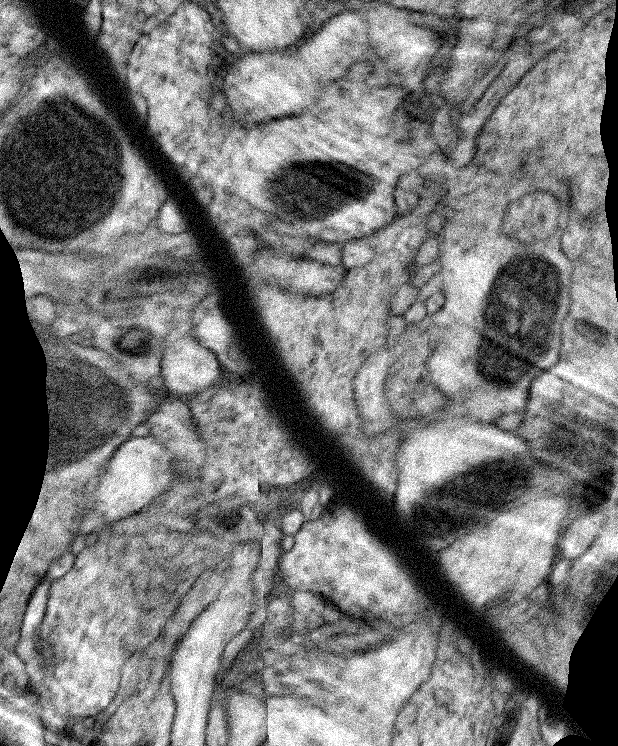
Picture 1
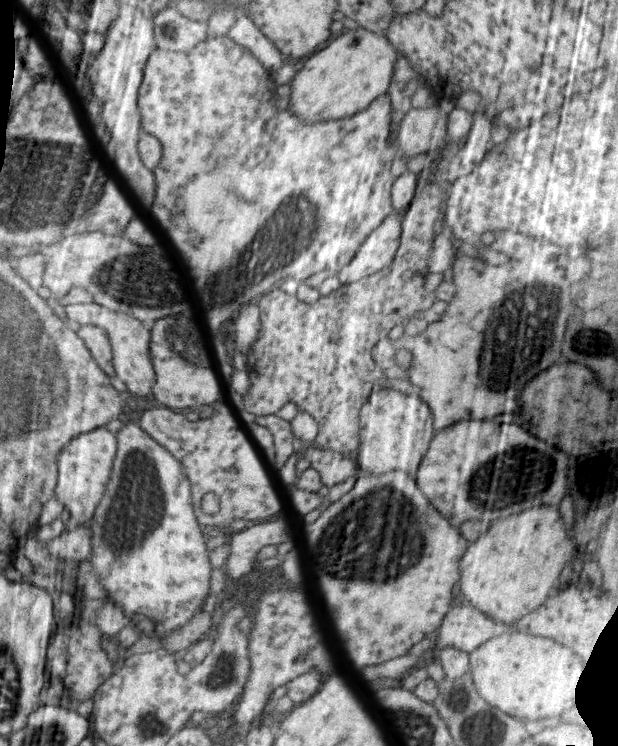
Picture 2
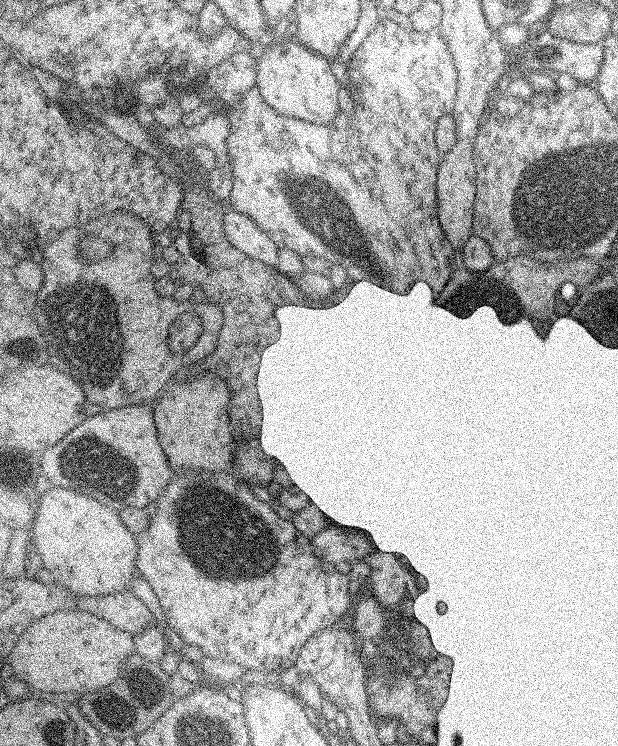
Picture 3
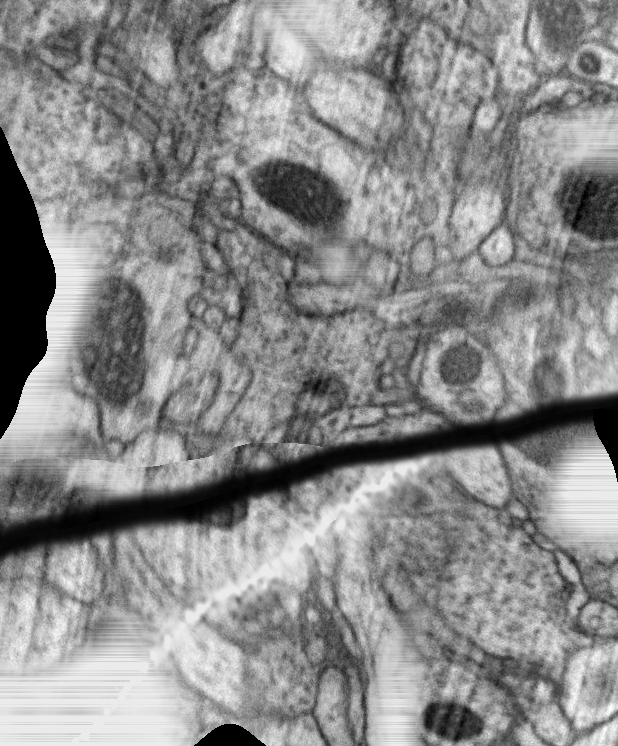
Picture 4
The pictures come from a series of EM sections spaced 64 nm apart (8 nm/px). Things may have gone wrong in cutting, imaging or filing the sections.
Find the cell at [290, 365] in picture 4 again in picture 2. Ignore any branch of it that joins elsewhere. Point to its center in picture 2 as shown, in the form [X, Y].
[319, 355]

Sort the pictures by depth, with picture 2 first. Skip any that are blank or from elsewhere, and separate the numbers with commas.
2, 3, 1, 4

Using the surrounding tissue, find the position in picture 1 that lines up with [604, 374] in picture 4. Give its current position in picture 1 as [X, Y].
[62, 343]

